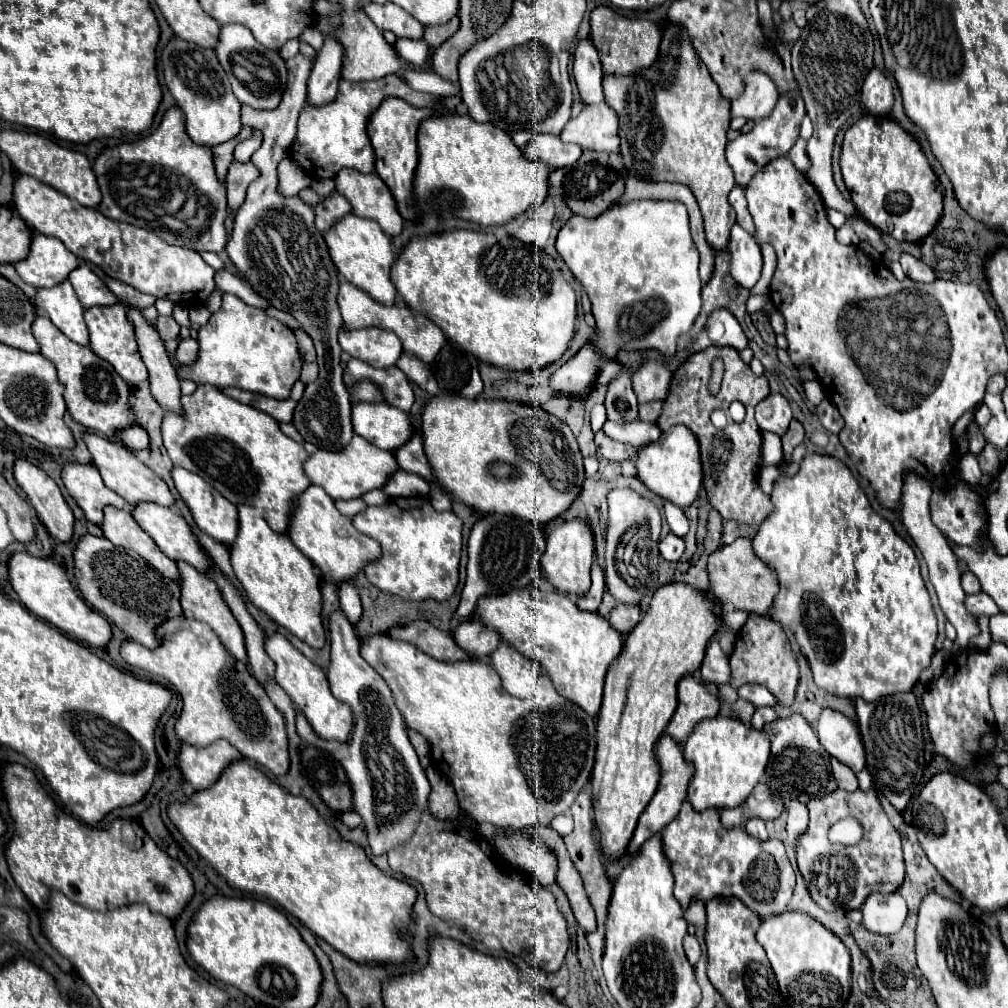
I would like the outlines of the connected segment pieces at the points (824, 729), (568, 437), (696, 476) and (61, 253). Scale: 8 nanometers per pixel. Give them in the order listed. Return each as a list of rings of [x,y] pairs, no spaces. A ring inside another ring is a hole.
[[[823,709],[815,725],[817,739],[829,755],[859,773],[865,767],[865,751],[859,727],[853,719],[835,709]]]
[[[437,395],[427,401],[421,419],[425,453],[439,485],[447,493],[455,495],[455,499],[481,513],[515,515],[545,525],[565,513],[581,491],[585,471],[577,439],[567,423],[549,415],[541,407],[509,401],[465,399],[459,395]]]
[[[675,425],[667,429],[657,441],[645,445],[637,453],[637,475],[639,479],[659,497],[679,505],[681,509],[689,507],[701,489],[703,483],[703,467],[701,467],[701,453],[699,441],[695,433],[683,425]]]
[[[35,233],[27,259],[15,263],[15,269],[23,281],[41,289],[65,281],[77,265],[79,259],[59,239]]]

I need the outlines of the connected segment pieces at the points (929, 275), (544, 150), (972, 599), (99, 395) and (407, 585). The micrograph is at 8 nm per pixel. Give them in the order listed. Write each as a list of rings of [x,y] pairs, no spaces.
[[[903,253],[901,255],[901,267],[903,267],[905,275],[913,281],[919,281],[919,283],[933,283],[935,281],[935,273],[931,271],[931,267],[927,267],[923,261],[915,259],[913,255]]]
[[[537,133],[535,139],[527,145],[525,155],[535,161],[545,161],[551,169],[559,169],[575,163],[581,157],[581,147],[573,143],[563,143],[557,135]]]
[[[979,591],[979,593],[975,593],[975,595],[969,595],[967,597],[967,601],[965,601],[965,607],[973,613],[973,615],[999,615],[1001,611],[999,611],[999,607],[997,607],[997,603],[985,593],[985,591]]]
[[[37,317],[33,323],[33,335],[41,345],[41,355],[51,359],[57,367],[59,381],[65,385],[65,403],[73,421],[107,435],[107,439],[121,443],[119,431],[129,427],[135,421],[135,415],[129,405],[131,387],[117,375],[117,371],[101,357],[97,357],[89,347],[77,345],[67,339],[47,317]]]
[[[397,497],[387,505],[367,507],[357,513],[353,525],[381,543],[383,557],[365,569],[367,579],[381,591],[409,601],[445,601],[453,595],[463,545],[463,523],[453,511],[435,511],[427,497]]]

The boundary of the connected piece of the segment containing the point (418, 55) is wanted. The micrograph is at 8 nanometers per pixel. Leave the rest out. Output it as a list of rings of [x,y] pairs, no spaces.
[[[398,38],[395,49],[401,59],[405,59],[413,65],[423,65],[425,59],[429,57],[429,45],[423,39],[415,41],[415,39]]]

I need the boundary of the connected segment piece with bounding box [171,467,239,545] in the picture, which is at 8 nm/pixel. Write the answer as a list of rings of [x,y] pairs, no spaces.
[[[173,467],[173,481],[175,481],[175,487],[177,491],[181,493],[181,497],[185,499],[187,507],[191,509],[193,513],[193,519],[195,523],[205,531],[209,533],[211,537],[215,537],[217,541],[225,543],[225,545],[231,545],[237,537],[237,529],[239,529],[239,515],[237,515],[237,507],[233,503],[229,503],[223,495],[219,495],[219,491],[215,491],[215,487],[207,485],[197,473],[191,473],[183,467]]]

